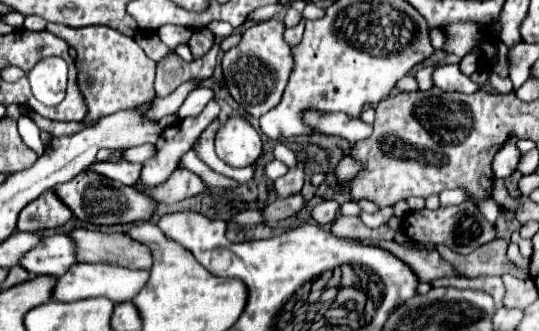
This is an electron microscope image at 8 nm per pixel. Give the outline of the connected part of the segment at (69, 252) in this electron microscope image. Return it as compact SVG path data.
M69 235L45 237L35 249L25 253L19 261L31 275L55 275L61 277L77 263L77 247L69 241Z

